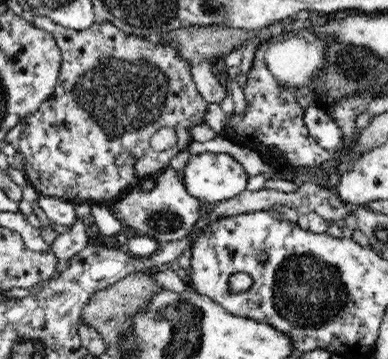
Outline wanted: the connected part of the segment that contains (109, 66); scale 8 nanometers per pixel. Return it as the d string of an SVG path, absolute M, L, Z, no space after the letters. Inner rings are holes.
M33 16L35 26L39 29L45 29L47 33L53 34L56 38L57 47L61 49L61 68L59 76L57 76L57 86L53 97L49 101L45 101L39 106L34 113L25 117L22 121L23 132L21 134L17 152L21 153L25 159L24 172L27 180L35 190L39 191L42 197L57 197L57 199L73 200L73 202L87 202L87 204L101 204L101 206L115 206L117 202L125 194L134 187L139 187L147 179L157 178L162 171L169 168L169 164L177 154L183 151L188 151L189 145L193 143L193 138L189 134L189 128L195 124L203 124L205 120L205 112L207 112L207 101L203 100L203 96L197 90L197 85L193 81L191 75L191 62L187 61L185 57L179 55L177 47L169 43L159 43L155 38L139 37L133 33L127 33L123 29L119 29L117 25L112 22L97 21L93 23L88 29L75 31L73 29L65 28L60 24L53 22L53 19L47 16ZM163 127L173 127L177 133L178 142L173 148L165 150L165 152L155 152L150 146L150 139L158 130Z

